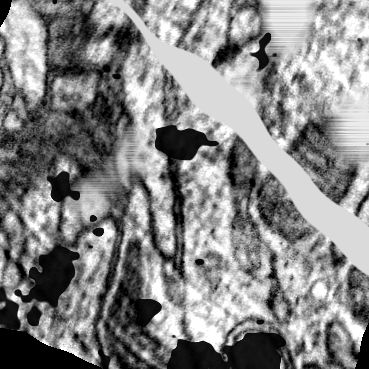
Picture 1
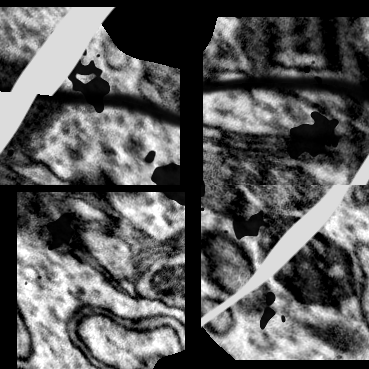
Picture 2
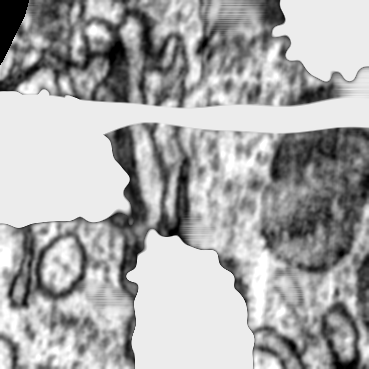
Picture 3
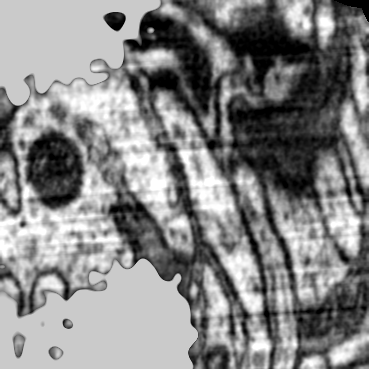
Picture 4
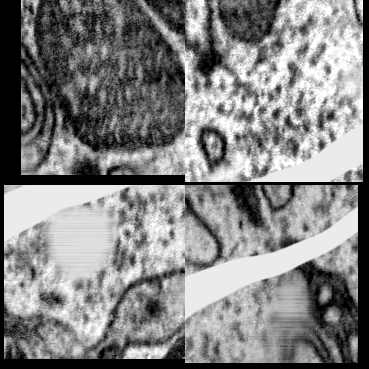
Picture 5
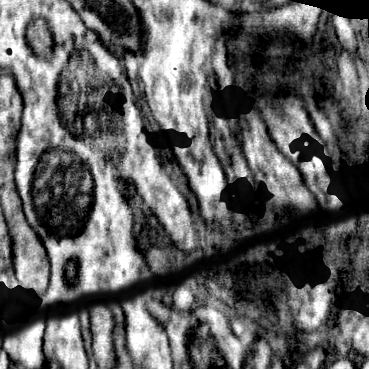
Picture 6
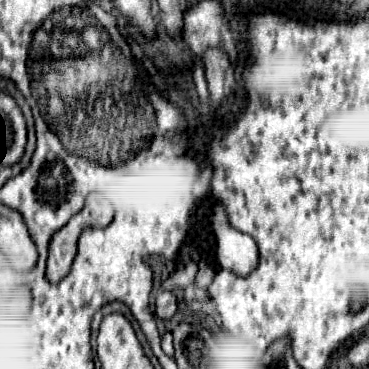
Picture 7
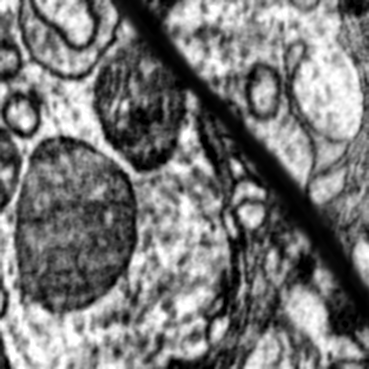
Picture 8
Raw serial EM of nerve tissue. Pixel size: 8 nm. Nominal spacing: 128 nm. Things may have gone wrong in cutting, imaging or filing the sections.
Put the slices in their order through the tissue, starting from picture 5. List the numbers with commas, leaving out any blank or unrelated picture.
5, 7, 2, 6, 4, 1, 3, 8

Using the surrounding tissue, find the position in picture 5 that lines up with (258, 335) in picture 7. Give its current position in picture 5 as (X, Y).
(84, 340)

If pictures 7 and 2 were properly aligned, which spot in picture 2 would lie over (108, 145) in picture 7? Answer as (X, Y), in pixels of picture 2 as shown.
(303, 188)

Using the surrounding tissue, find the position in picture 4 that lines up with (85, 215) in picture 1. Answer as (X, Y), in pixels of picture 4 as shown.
(264, 139)

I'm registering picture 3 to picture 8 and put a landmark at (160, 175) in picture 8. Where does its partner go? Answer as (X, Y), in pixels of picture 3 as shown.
(222, 229)

